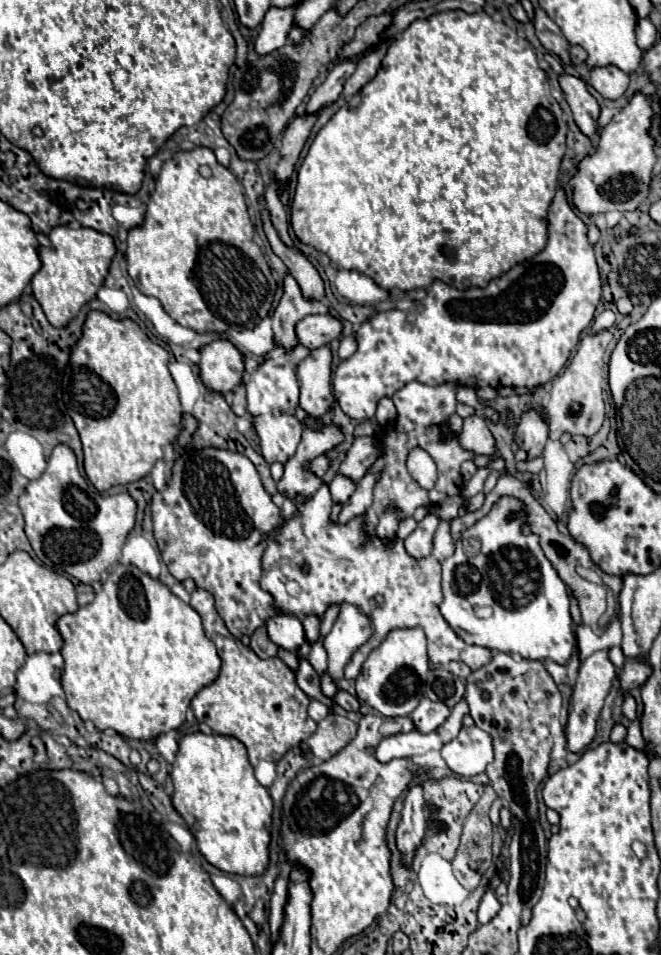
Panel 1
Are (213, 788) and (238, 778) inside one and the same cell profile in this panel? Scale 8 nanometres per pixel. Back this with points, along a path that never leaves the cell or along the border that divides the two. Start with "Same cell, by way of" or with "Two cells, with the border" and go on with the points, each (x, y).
Same cell, by way of (227, 784)

